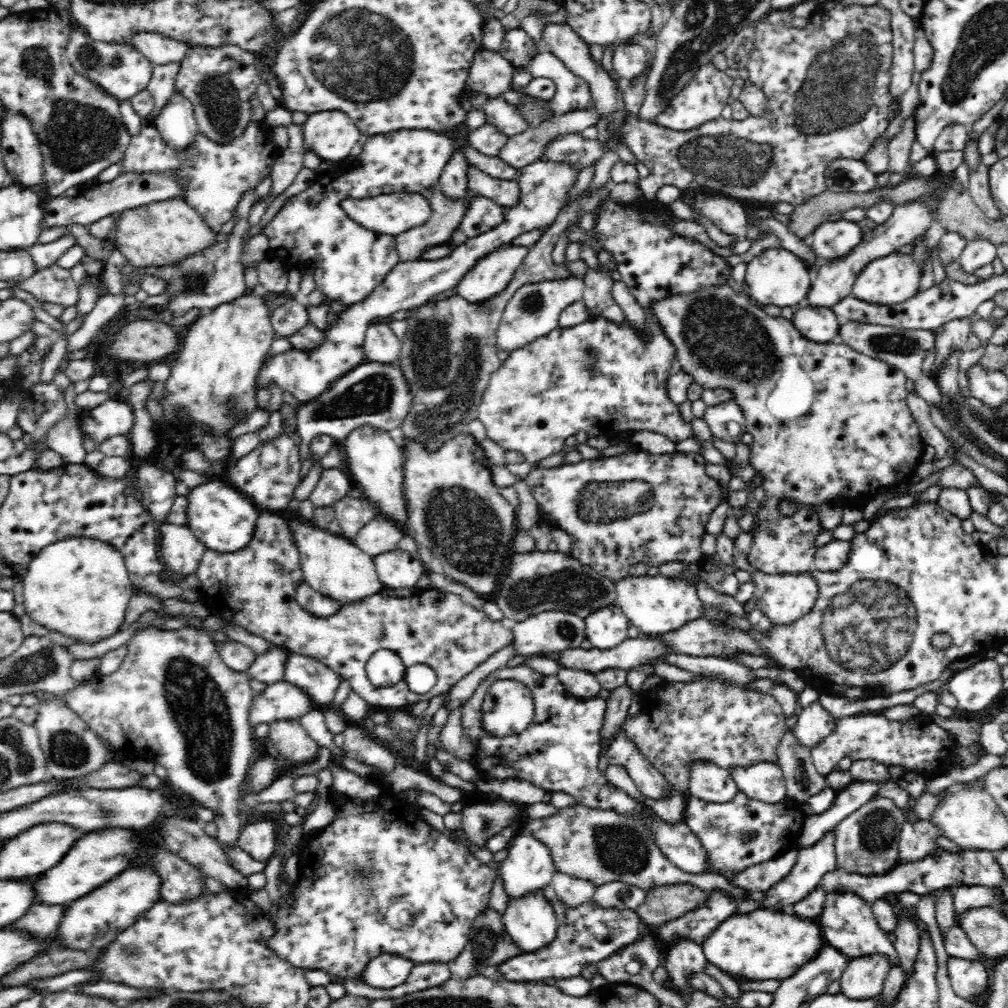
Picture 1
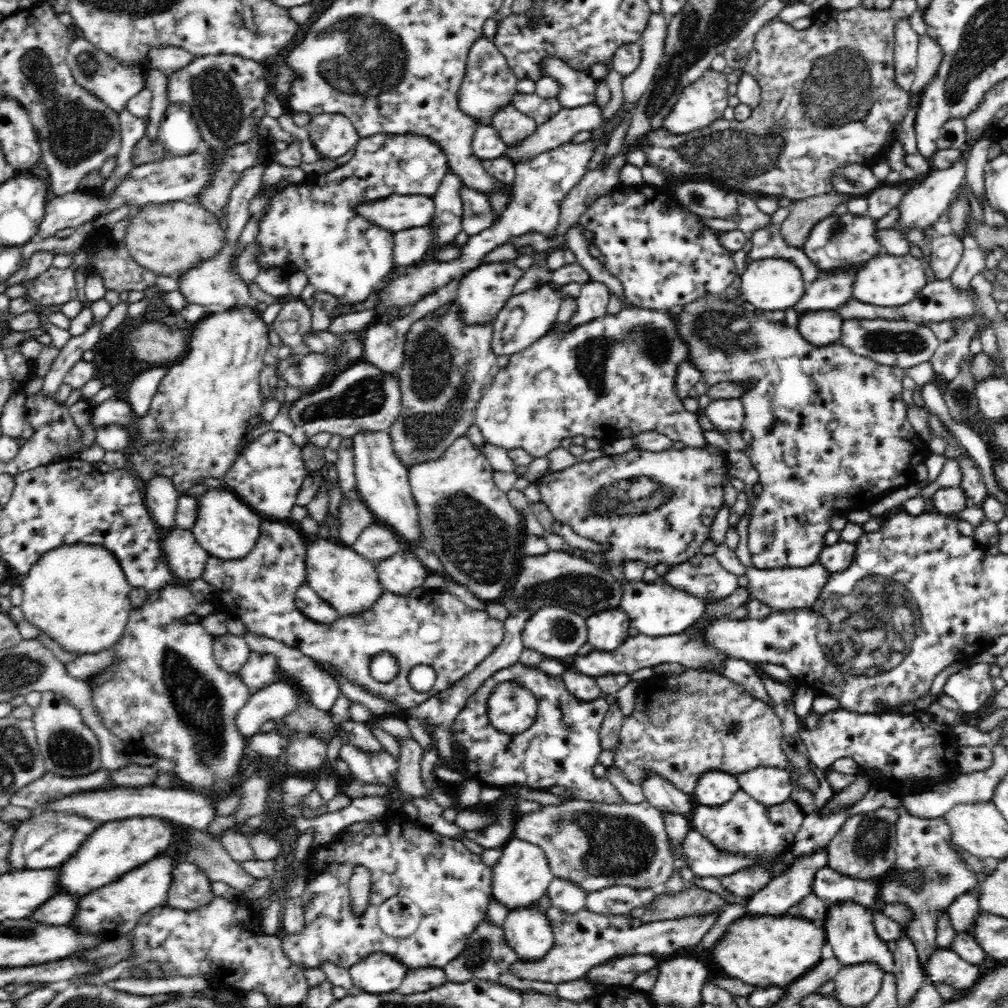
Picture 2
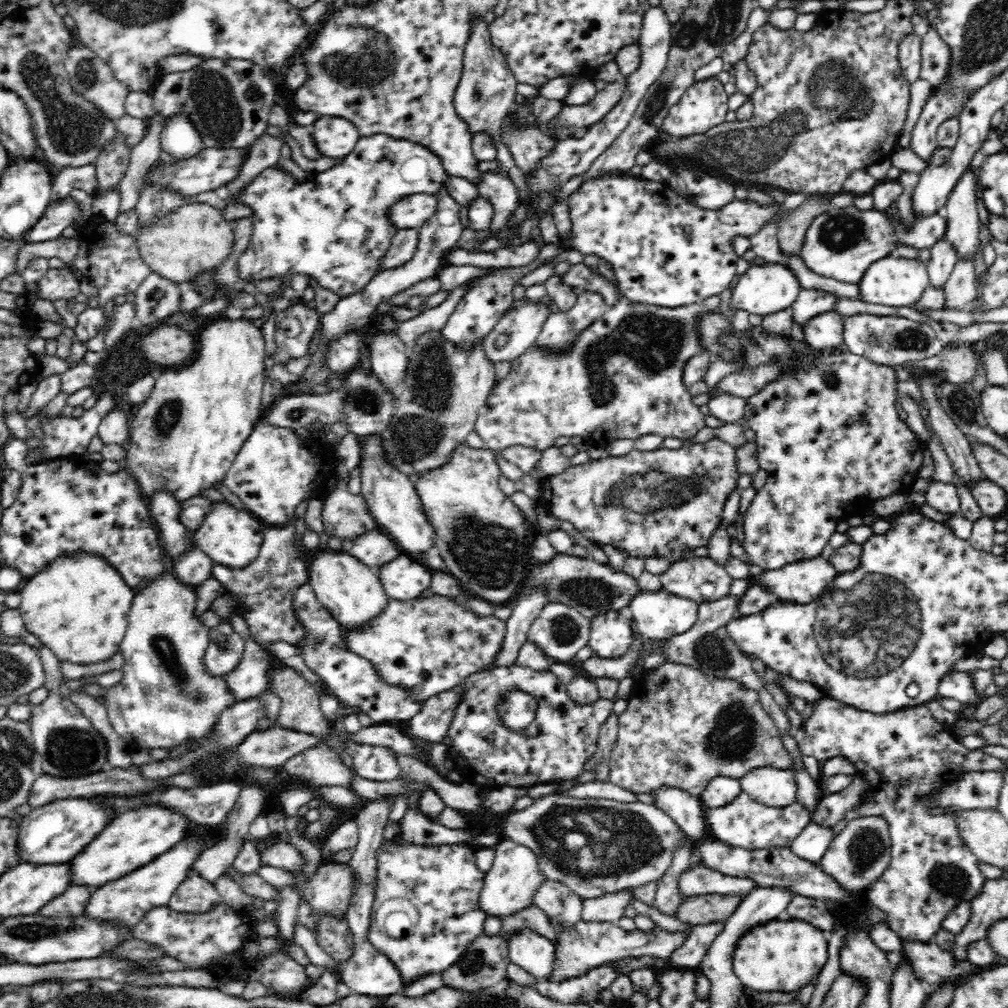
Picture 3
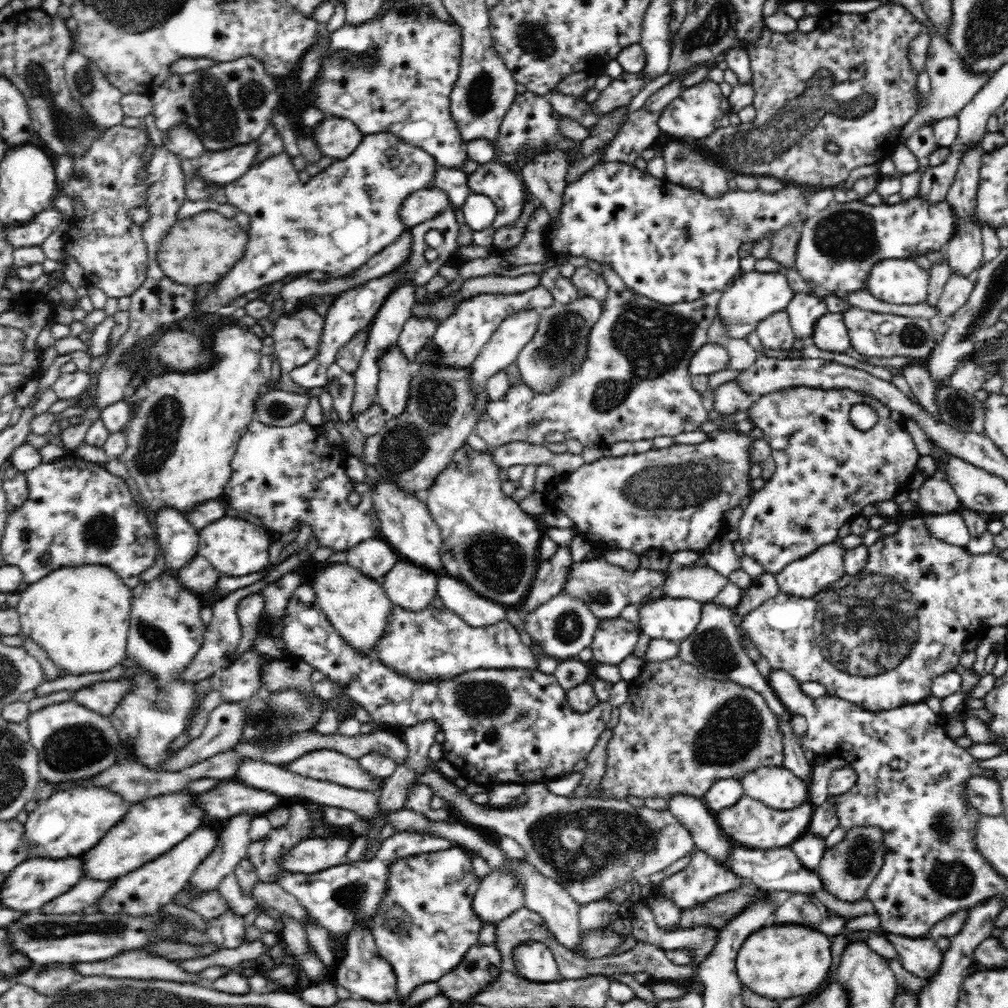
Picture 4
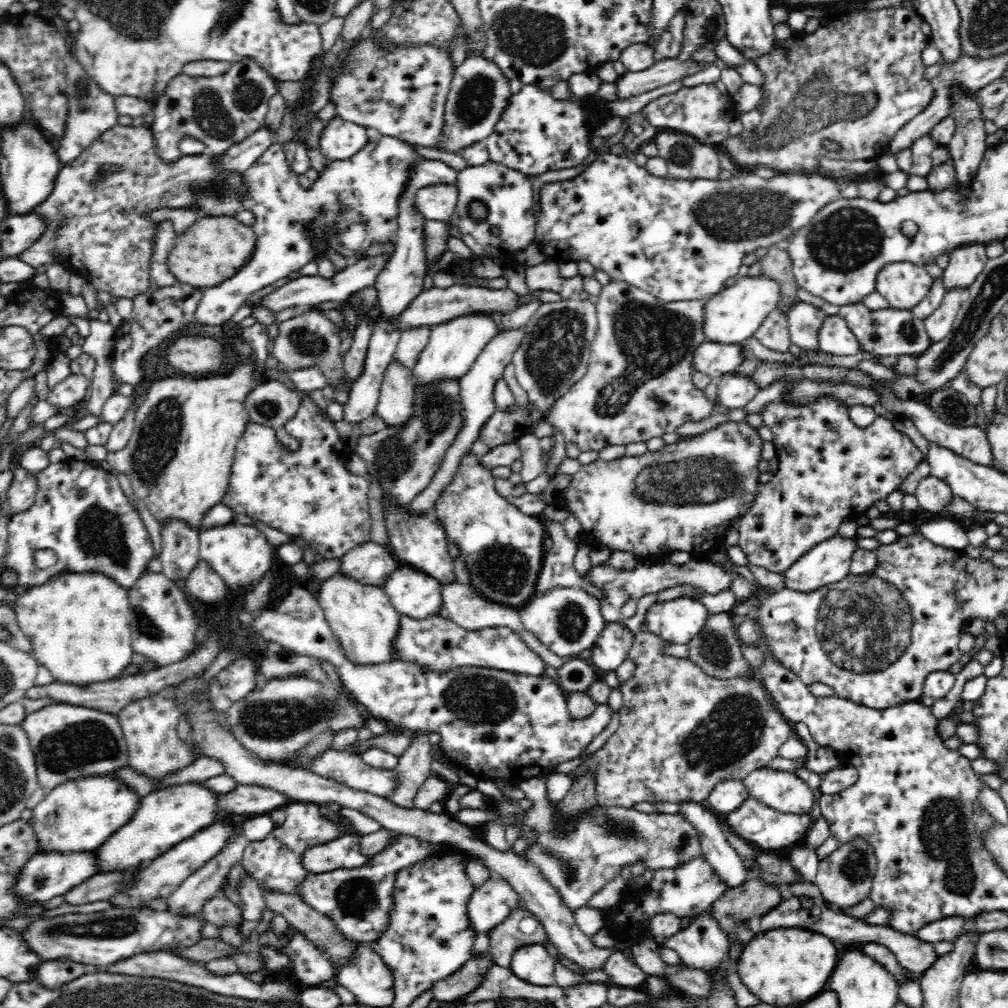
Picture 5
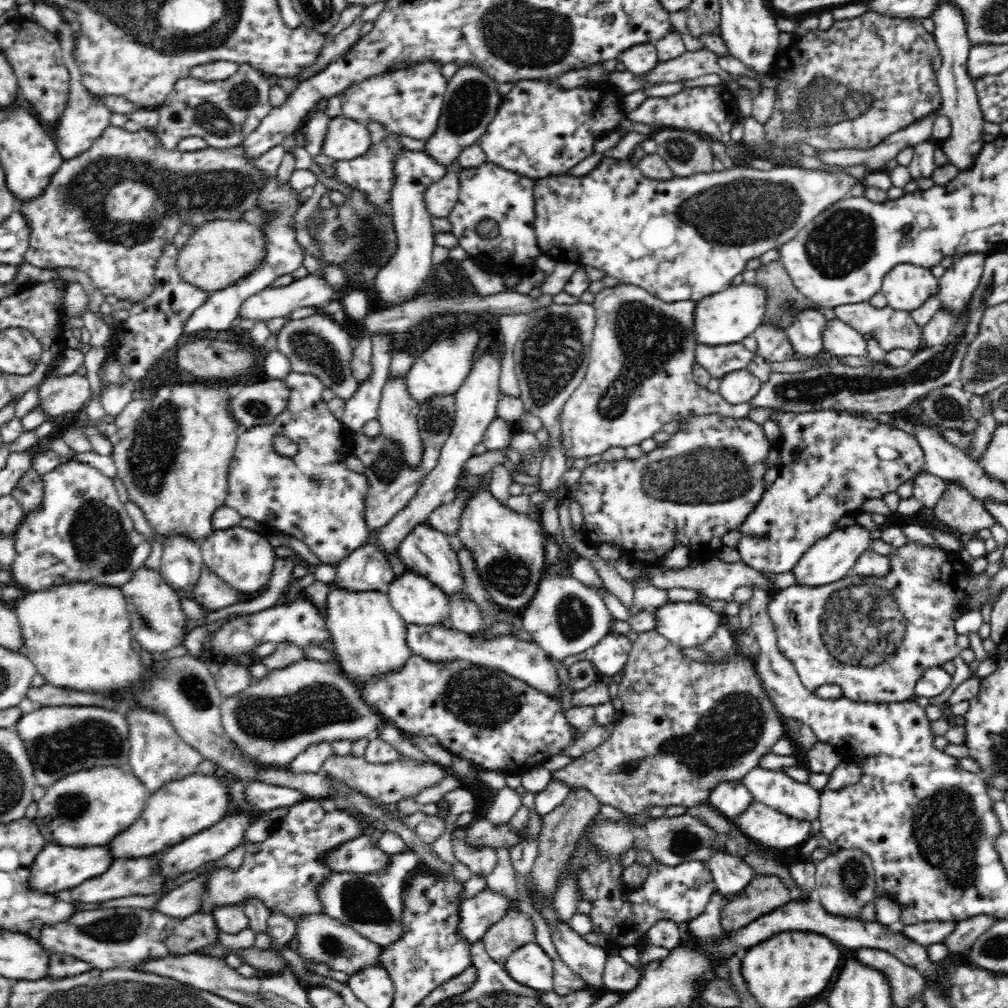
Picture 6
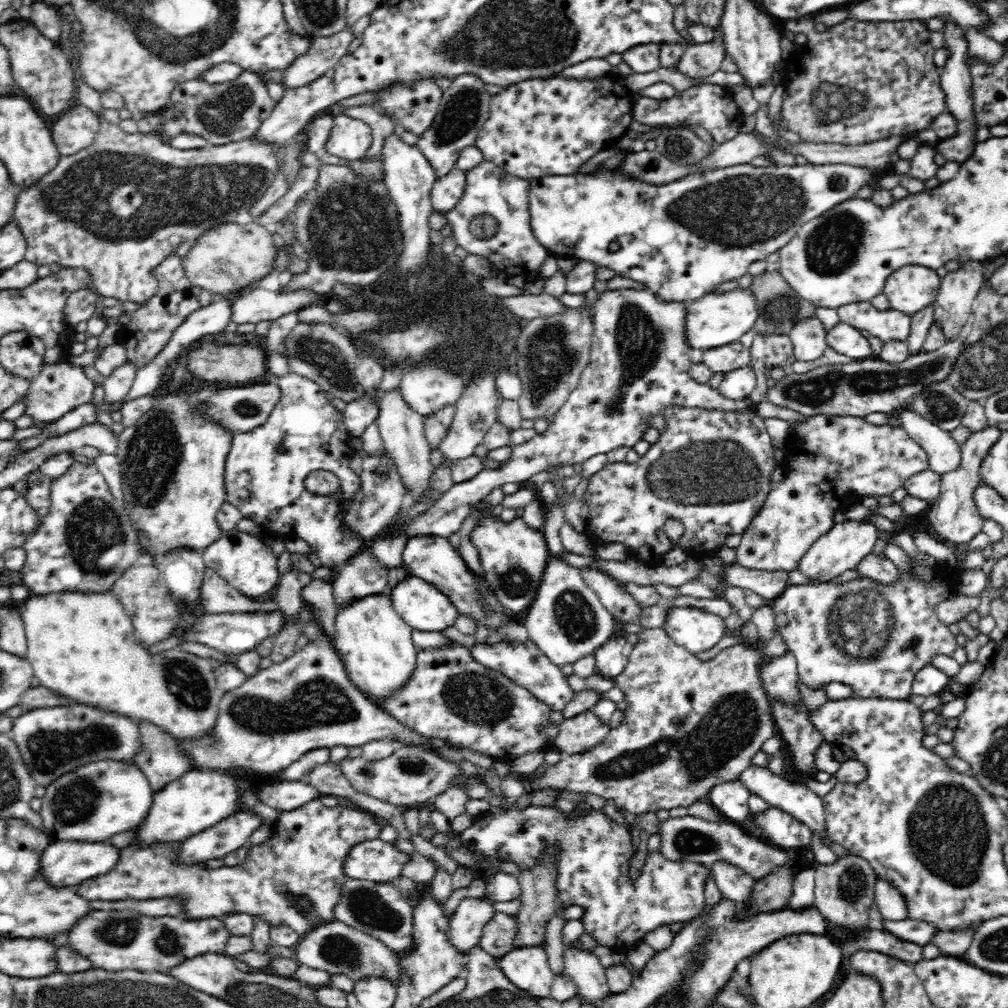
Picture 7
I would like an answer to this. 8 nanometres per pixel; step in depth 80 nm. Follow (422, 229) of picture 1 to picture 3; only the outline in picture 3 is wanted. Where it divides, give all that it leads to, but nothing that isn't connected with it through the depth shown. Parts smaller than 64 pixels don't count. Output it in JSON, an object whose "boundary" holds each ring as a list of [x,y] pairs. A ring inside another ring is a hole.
{"boundary":[[[398,229],[393,236],[390,248],[381,262],[381,270],[398,268],[412,260],[418,250],[419,230]]]}

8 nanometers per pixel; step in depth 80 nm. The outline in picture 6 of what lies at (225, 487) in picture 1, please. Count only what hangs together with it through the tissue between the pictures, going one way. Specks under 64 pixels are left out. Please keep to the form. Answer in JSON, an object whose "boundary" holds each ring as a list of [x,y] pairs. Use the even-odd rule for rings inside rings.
{"boundary":[[[240,525],[228,530],[214,529],[207,538],[199,542],[199,546],[204,565],[233,589],[253,596],[266,590],[276,555],[264,533],[242,528]]]}

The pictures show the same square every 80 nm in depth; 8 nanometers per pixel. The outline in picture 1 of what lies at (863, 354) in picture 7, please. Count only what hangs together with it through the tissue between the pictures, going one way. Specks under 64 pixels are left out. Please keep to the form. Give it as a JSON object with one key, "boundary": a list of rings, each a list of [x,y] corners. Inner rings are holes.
{"boundary":[[[804,303],[794,309],[791,321],[803,337],[818,343],[837,340],[839,318],[831,308]]]}

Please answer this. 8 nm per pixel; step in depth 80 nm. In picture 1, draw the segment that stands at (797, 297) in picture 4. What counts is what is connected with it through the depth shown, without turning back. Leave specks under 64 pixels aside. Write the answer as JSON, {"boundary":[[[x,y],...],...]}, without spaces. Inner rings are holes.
{"boundary":[[[912,201],[905,205],[898,205],[885,223],[876,225],[868,234],[863,234],[860,244],[856,244],[848,254],[821,262],[818,274],[812,278],[812,286],[806,298],[806,303],[812,306],[831,308],[844,296],[850,296],[858,273],[871,260],[892,254],[900,246],[910,244],[916,236],[925,234],[932,221],[932,211],[928,207],[928,201]]]}

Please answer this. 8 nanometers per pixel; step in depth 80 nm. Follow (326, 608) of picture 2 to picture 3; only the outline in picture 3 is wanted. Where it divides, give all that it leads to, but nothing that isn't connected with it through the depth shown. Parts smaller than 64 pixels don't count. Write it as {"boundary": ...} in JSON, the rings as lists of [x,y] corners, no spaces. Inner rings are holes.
{"boundary":[[[307,583],[296,589],[293,598],[293,607],[299,621],[308,632],[308,646],[300,646],[302,657],[306,666],[313,670],[325,682],[327,688],[332,690],[340,701],[354,708],[363,710],[375,723],[401,723],[405,724],[420,710],[425,700],[414,701],[406,691],[392,687],[382,681],[382,674],[376,667],[370,665],[364,657],[358,657],[352,652],[347,652],[338,631],[339,622],[334,615],[321,605],[316,593]]]}

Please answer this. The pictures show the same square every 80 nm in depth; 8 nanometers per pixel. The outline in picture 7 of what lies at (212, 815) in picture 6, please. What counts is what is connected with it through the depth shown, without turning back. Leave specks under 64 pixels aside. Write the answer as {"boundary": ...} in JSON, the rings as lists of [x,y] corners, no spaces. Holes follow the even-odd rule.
{"boundary":[[[193,770],[183,774],[178,780],[170,782],[164,786],[159,792],[152,794],[152,804],[148,810],[144,820],[134,828],[133,839],[128,845],[143,849],[156,843],[180,843],[190,838],[193,834],[198,834],[203,830],[210,828],[214,824],[218,824],[224,818],[233,815],[241,810],[240,799],[238,799],[238,784],[232,776],[221,774],[215,770]]]}

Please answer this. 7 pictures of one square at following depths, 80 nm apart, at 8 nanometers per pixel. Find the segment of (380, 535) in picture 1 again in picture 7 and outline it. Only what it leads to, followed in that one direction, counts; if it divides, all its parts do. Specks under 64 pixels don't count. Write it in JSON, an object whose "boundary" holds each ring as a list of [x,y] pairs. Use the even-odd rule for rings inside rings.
{"boundary":[[[372,548],[354,554],[337,570],[336,581],[332,582],[335,604],[344,606],[350,600],[358,600],[370,594],[390,595],[389,570],[382,564]]]}

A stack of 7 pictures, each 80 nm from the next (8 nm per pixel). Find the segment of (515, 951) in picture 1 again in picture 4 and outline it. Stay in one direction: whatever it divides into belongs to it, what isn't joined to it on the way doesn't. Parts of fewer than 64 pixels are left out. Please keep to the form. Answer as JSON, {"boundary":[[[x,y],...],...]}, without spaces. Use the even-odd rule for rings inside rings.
{"boundary":[[[476,942],[468,948],[462,962],[444,974],[437,982],[440,991],[450,1001],[470,1002],[476,994],[484,992],[503,971],[500,949],[496,943]]]}

